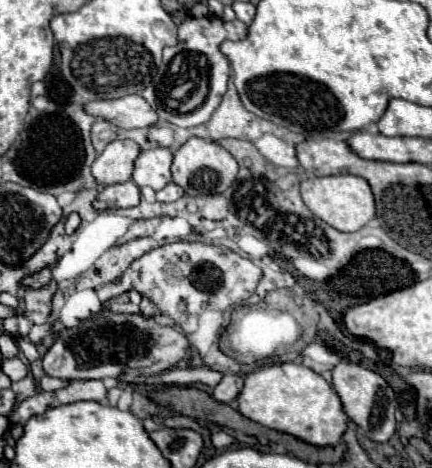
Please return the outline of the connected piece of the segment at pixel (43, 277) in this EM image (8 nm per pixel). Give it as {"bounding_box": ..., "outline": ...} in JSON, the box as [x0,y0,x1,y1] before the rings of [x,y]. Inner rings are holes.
{"bounding_box":[24,269,52,289],"outline":[[[42,269],[40,273],[36,273],[36,275],[28,277],[28,279],[24,279],[24,287],[32,287],[32,289],[38,289],[38,287],[46,285],[50,279],[52,279],[52,271],[50,271],[50,269]]]}

